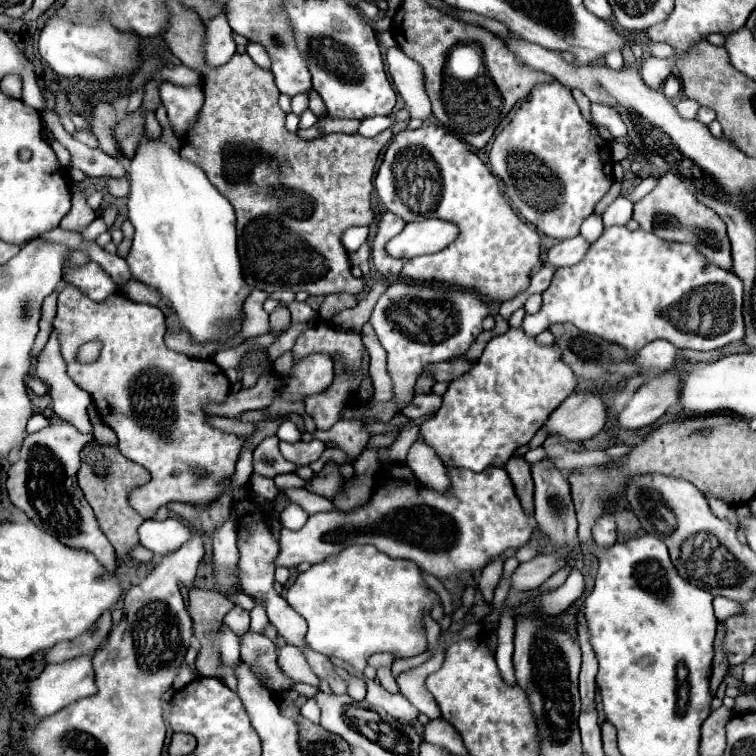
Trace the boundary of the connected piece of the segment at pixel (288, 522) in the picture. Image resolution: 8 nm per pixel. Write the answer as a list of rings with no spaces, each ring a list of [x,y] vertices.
[[[290,501],[290,503],[282,509],[282,513],[280,513],[280,523],[282,523],[282,527],[292,529],[292,531],[304,527],[306,521],[308,521],[308,513],[306,513],[298,503],[292,503],[292,501]]]

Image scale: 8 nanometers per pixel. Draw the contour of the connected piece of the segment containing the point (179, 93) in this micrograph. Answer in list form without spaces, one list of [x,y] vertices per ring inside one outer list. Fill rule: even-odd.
[[[172,83],[160,85],[160,99],[168,111],[168,119],[172,123],[172,131],[176,137],[186,137],[192,119],[196,119],[202,107],[202,87],[176,87]]]

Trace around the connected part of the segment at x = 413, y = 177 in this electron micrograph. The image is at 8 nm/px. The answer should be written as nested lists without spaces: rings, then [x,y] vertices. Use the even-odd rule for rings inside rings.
[[[422,125],[420,129],[406,129],[400,131],[388,145],[382,165],[374,177],[374,187],[388,211],[394,215],[400,215],[406,223],[412,221],[424,221],[428,217],[450,221],[458,227],[458,237],[448,245],[448,249],[442,249],[434,255],[422,255],[406,261],[404,269],[400,271],[400,279],[410,279],[410,283],[422,283],[422,285],[446,285],[446,287],[458,287],[466,291],[474,291],[482,295],[484,299],[492,301],[508,301],[516,295],[524,293],[530,283],[530,271],[540,259],[540,237],[536,229],[526,225],[510,207],[510,203],[504,199],[498,179],[490,173],[490,169],[478,159],[476,153],[468,149],[466,143],[462,143],[458,137],[454,137],[446,127],[442,125]]]

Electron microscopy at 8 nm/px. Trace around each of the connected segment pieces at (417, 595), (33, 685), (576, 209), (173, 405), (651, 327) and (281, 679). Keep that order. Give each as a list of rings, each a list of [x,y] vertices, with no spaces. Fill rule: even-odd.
[[[352,545],[330,557],[326,563],[314,563],[288,587],[286,601],[298,611],[306,623],[306,643],[324,655],[334,655],[361,674],[366,667],[366,659],[372,653],[396,653],[400,657],[414,657],[426,651],[426,633],[424,633],[424,611],[430,611],[438,601],[438,595],[424,583],[422,573],[414,561],[392,559],[380,553],[372,545]]]
[[[82,655],[82,657],[76,657],[68,663],[48,665],[34,681],[30,681],[26,701],[28,701],[32,715],[42,719],[42,717],[54,715],[62,707],[66,707],[82,697],[88,697],[92,693],[96,693],[96,685],[94,685],[94,671],[92,671],[92,663],[90,663],[90,655]]]
[[[556,81],[540,83],[530,91],[528,99],[514,111],[510,123],[494,139],[488,157],[494,175],[506,183],[506,195],[512,207],[540,233],[554,239],[576,237],[582,221],[614,183],[610,145],[606,145],[596,129],[582,117],[570,89]]]
[[[66,285],[58,293],[58,311],[52,321],[52,329],[58,335],[60,353],[68,363],[68,377],[84,391],[92,395],[94,405],[98,407],[106,425],[118,435],[118,449],[130,461],[142,465],[150,473],[150,481],[134,487],[128,495],[128,503],[144,519],[152,519],[156,511],[170,503],[182,501],[192,505],[210,505],[220,495],[220,483],[224,477],[234,473],[242,439],[216,431],[204,423],[206,413],[202,405],[212,401],[224,401],[230,383],[224,371],[214,361],[194,359],[182,353],[176,353],[164,345],[164,315],[158,307],[136,303],[124,293],[112,293],[104,301],[92,301],[78,287]],[[86,341],[100,341],[102,351],[94,363],[80,365],[76,363],[76,351]]]
[[[606,227],[604,235],[588,249],[588,255],[578,265],[560,267],[550,287],[542,295],[542,307],[536,315],[526,315],[522,329],[536,337],[552,323],[572,323],[584,333],[600,335],[610,343],[620,343],[628,351],[636,351],[650,341],[666,339],[678,349],[710,351],[744,337],[742,321],[742,279],[730,271],[708,263],[690,243],[674,243],[658,239],[642,229],[628,231],[626,227]]]
[[[248,631],[240,637],[240,645],[242,661],[252,667],[254,675],[266,689],[292,686],[293,680],[284,675],[276,665],[276,645],[268,637]]]

